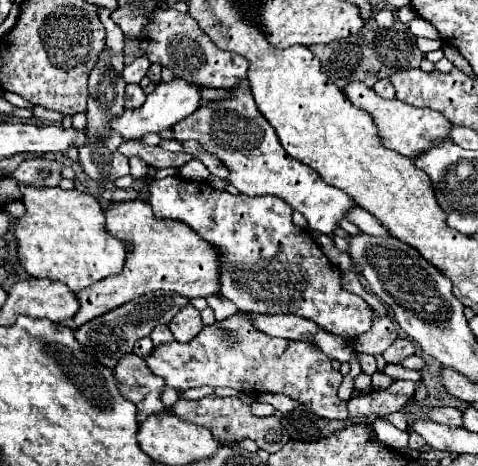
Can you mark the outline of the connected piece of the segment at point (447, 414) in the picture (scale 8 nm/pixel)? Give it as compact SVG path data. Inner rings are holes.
M442 406L442 408L430 408L428 418L438 422L438 424L446 424L446 426L462 426L462 410L452 408L452 406Z

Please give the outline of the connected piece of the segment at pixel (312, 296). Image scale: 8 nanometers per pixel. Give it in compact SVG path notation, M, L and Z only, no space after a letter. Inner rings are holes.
M168 176L162 180L150 182L150 206L158 218L174 218L186 222L192 230L200 234L206 242L216 246L222 252L222 276L220 294L232 300L238 310L254 312L254 314L294 314L308 320L314 320L324 330L338 334L346 340L360 336L370 328L372 310L370 306L356 294L350 294L342 288L342 272L334 266L312 240L310 232L298 228L292 222L292 208L288 202L272 196L252 198L246 194L230 194L226 190L216 190L210 184L184 180L176 176Z

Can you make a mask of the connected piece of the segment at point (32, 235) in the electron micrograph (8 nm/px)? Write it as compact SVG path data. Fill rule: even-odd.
M22 186L22 202L26 216L16 220L18 260L34 278L50 278L64 282L72 292L114 276L126 262L126 244L110 236L104 226L104 210L98 198L62 188L30 188Z

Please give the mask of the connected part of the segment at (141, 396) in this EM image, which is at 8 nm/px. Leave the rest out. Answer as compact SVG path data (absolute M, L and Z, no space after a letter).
M128 354L118 362L114 374L118 378L120 394L136 404L138 422L144 422L150 414L158 414L166 410L160 398L166 386L164 378L156 378L156 374L148 370L142 358L138 358L136 354Z

